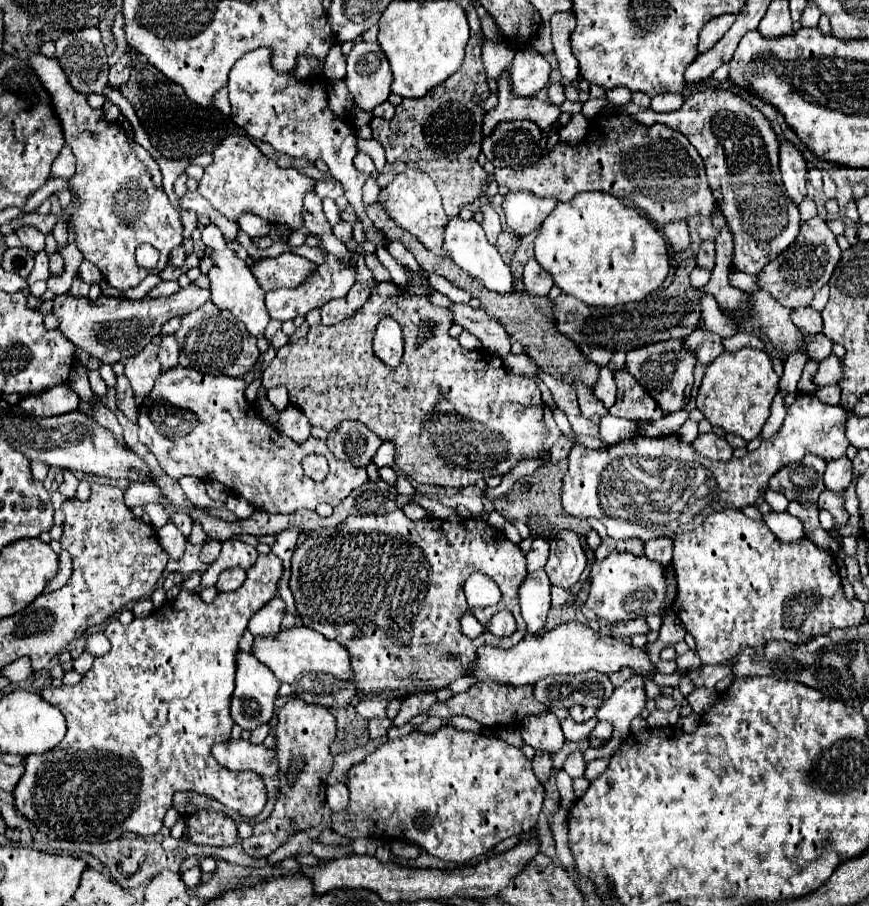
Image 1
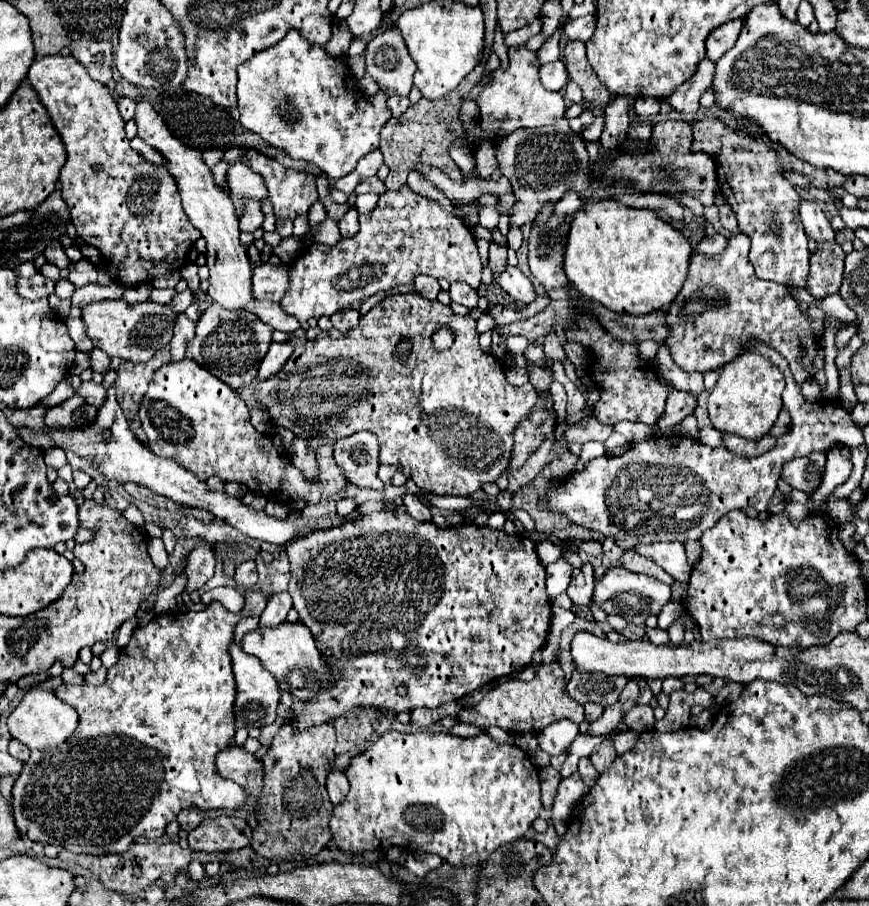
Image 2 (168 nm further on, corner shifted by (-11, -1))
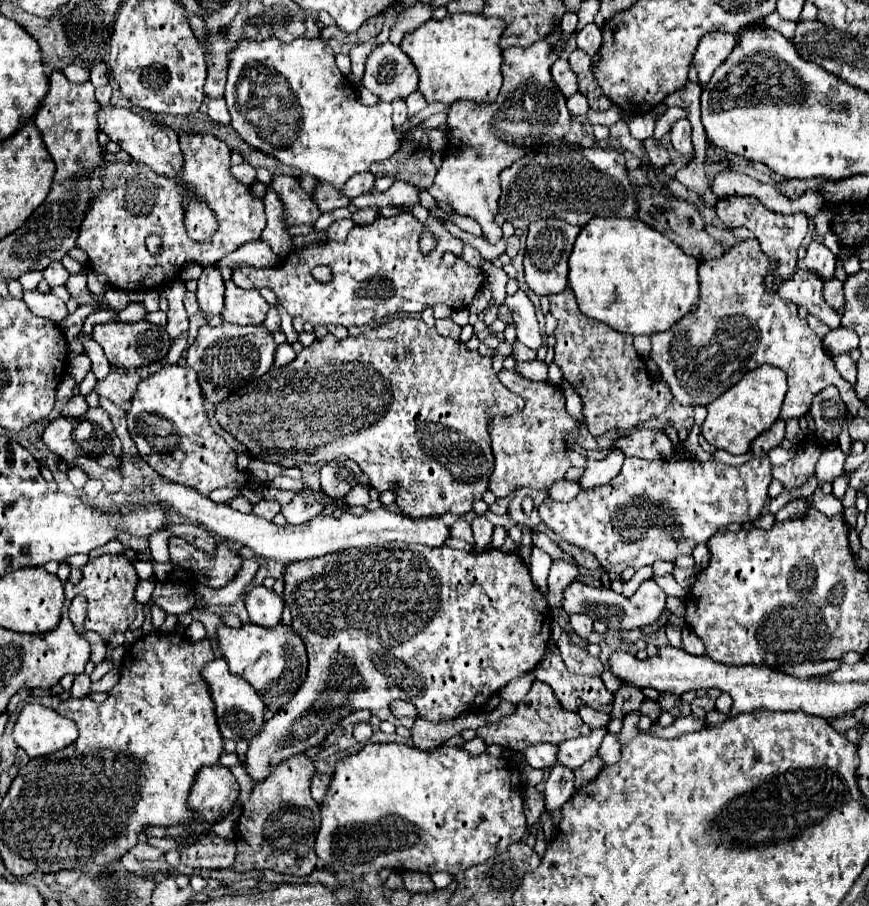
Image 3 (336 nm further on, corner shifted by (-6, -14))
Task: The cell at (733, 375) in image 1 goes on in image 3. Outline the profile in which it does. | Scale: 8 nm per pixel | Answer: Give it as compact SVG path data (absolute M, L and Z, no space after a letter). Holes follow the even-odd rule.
M759 366L753 372L747 372L735 388L729 388L723 396L715 400L715 404L707 406L707 418L701 424L701 436L715 448L725 450L729 454L745 454L749 452L753 440L771 428L771 424L779 418L783 398L787 392L787 376L781 368L775 366Z

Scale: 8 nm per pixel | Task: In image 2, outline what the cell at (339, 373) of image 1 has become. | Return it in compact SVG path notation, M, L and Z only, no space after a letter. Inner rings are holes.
M414 291L382 299L348 333L330 329L314 341L296 345L278 375L254 385L254 397L266 407L276 425L292 429L302 439L326 437L336 441L362 429L372 431L380 441L380 463L410 467L410 477L422 491L460 497L472 495L484 483L496 481L506 473L512 459L512 435L532 413L538 399L532 383L522 387L510 385L502 361L480 349L476 321L470 315L456 315L448 305L424 299ZM440 325L448 325L456 341L448 351L434 353L430 335ZM402 337L410 337L414 343L406 363L396 361L392 355L394 345Z

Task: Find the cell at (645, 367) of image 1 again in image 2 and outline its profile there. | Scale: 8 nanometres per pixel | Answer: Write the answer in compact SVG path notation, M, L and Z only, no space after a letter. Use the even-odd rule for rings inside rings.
M660 379L660 383L664 383L668 387L668 399L666 399L666 413L664 417L658 421L658 429L666 429L670 425L680 423L686 415L692 415L696 409L696 399L690 391L680 391L676 387L672 387L672 383L668 383L668 379Z

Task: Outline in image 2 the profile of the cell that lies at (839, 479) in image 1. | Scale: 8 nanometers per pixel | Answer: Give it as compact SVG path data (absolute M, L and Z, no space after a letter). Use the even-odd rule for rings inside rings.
M834 447L832 451L826 453L828 461L826 461L826 473L824 473L824 481L820 483L820 487L810 495L814 505L812 507L820 507L826 501L826 495L830 491L834 491L838 485L846 483L850 473L852 473L852 461L850 461L850 449L846 447Z

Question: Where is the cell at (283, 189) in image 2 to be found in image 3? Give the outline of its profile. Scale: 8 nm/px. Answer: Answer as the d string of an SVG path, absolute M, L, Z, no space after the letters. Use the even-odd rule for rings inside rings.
M275 176L271 190L275 190L285 206L285 222L287 224L307 224L307 222L315 222L321 212L319 208L315 208L313 200L309 198L309 194L305 194L299 186L299 182L293 176Z

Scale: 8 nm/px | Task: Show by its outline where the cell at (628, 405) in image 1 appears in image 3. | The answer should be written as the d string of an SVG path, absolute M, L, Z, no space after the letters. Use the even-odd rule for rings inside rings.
M571 288L549 298L551 314L557 318L555 328L555 364L563 370L565 380L573 384L581 396L581 414L593 436L607 430L627 432L651 416L659 416L671 404L673 396L667 384L647 374L645 362L633 348L633 336L621 334L603 322L587 318L573 296Z

